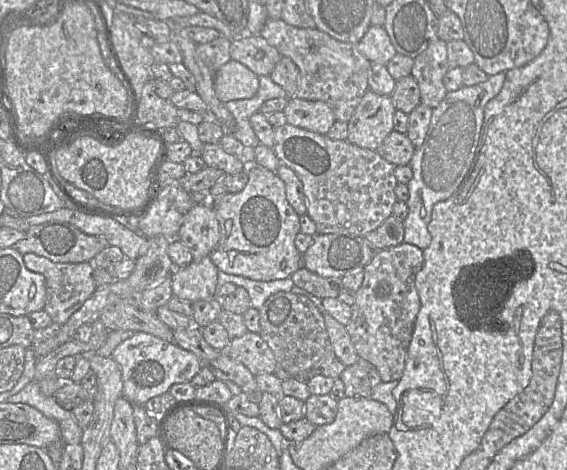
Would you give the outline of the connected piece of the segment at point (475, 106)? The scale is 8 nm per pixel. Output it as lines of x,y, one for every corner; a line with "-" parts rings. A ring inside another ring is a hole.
499,72
489,76
484,82
447,91
438,106
432,108
425,139
419,148
415,148
409,163
413,176
407,183
409,198
406,202
408,215
404,220
404,242
416,245
422,250
430,245
428,224
433,206
449,198
462,183
479,141
484,108
500,92
505,78
505,72

